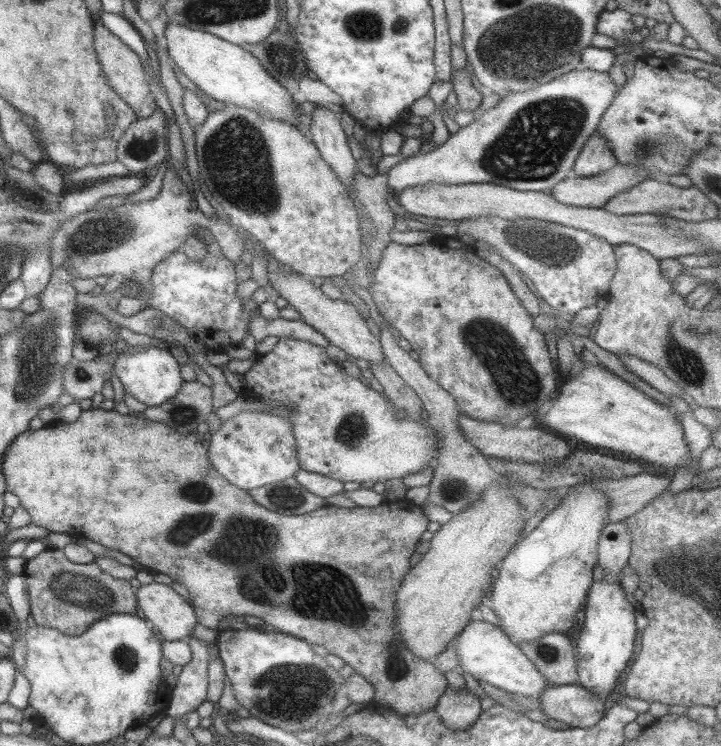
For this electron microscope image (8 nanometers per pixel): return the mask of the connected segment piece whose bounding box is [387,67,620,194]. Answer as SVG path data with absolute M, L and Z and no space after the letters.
M583 67L568 72L555 80L537 84L522 92L512 92L504 100L477 116L472 124L450 133L449 139L430 152L406 157L387 172L390 192L396 194L416 184L499 184L521 191L553 189L566 177L573 175L576 159L589 137L597 130L606 109L616 98L620 87L610 78L609 72L597 72Z

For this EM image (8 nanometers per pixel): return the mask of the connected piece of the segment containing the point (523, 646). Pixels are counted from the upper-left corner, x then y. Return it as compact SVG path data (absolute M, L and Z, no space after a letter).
M549 632L517 645L552 686L564 686L577 683L579 677L578 658L570 639L564 633Z

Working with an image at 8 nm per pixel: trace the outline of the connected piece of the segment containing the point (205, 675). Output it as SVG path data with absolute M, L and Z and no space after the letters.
M187 639L192 660L182 667L177 676L178 684L172 687L169 705L164 710L171 717L182 717L207 700L209 686L210 648L204 639Z

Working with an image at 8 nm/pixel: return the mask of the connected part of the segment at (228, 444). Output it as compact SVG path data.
M244 412L222 422L220 430L206 437L210 463L230 484L242 490L252 490L272 482L280 482L296 476L300 470L296 453L296 441L292 421L284 412Z

